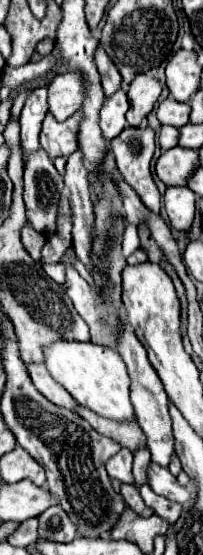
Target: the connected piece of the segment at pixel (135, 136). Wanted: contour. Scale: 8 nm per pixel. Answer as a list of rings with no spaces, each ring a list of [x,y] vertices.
[[[126,127],[116,139],[110,141],[110,149],[116,155],[116,167],[126,183],[138,193],[142,203],[152,211],[160,211],[160,193],[150,173],[150,161],[154,155],[154,131]]]

